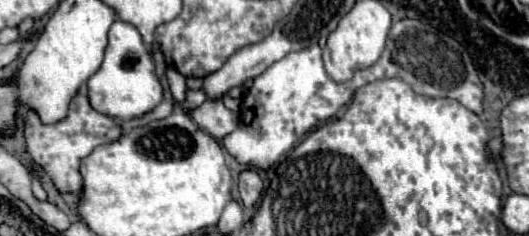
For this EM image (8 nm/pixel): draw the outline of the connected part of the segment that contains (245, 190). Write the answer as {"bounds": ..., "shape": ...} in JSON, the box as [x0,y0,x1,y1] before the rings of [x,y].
{"bounds":[238,171,264,209],"shape":[[[256,171],[240,173],[238,191],[240,191],[240,199],[242,199],[244,207],[254,209],[260,203],[262,193],[264,193],[264,185],[262,185],[262,179],[258,177],[258,173]]]}

